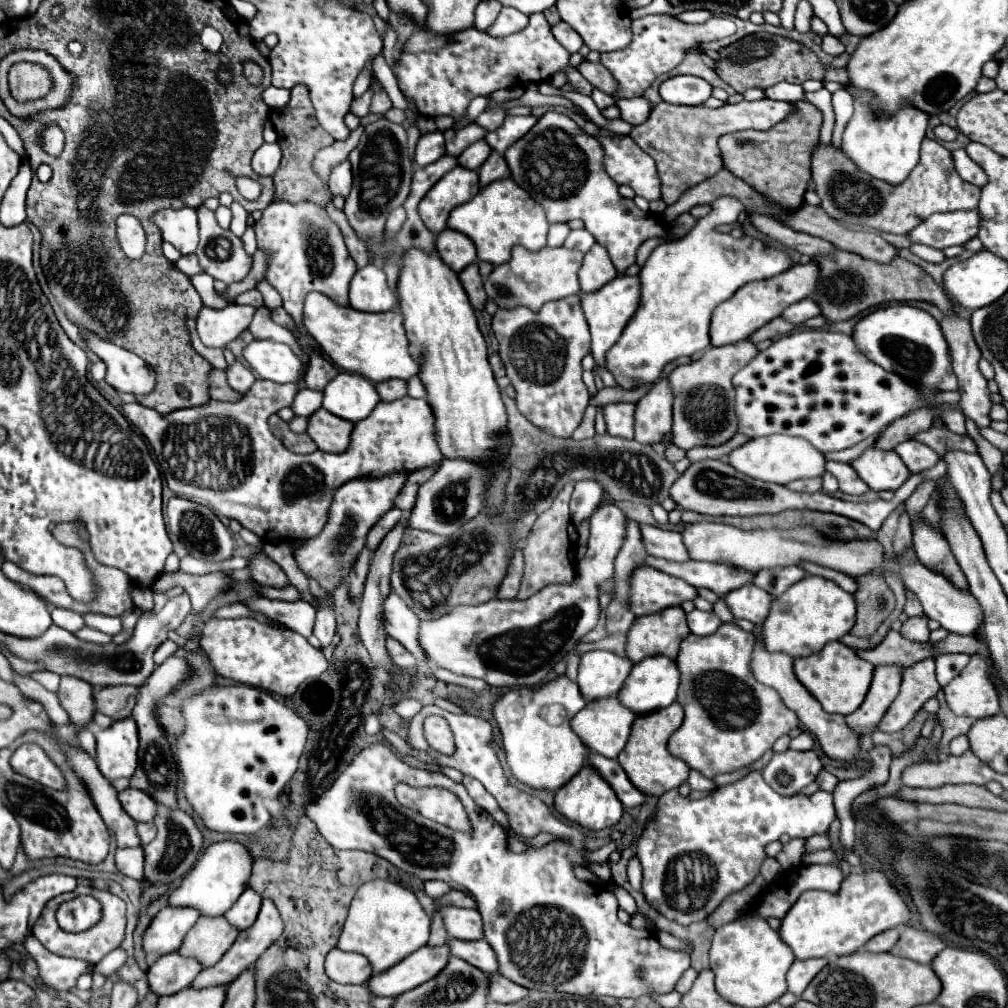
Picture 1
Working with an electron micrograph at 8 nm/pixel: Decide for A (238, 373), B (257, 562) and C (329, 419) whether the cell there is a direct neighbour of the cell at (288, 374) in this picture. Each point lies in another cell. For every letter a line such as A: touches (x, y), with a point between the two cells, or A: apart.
A: touches (252, 370)
B: apart
C: apart

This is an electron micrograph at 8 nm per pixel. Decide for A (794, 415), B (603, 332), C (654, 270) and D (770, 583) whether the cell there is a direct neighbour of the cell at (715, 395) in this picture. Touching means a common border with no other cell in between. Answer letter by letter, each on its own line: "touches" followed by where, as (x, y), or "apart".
A: touches (734, 391)
B: apart
C: touches (702, 352)
D: apart

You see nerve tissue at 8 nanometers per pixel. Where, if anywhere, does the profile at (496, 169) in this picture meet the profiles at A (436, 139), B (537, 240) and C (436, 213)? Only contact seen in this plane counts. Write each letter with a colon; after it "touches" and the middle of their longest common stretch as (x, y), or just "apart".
A: apart
B: touches (496, 180)
C: touches (478, 179)

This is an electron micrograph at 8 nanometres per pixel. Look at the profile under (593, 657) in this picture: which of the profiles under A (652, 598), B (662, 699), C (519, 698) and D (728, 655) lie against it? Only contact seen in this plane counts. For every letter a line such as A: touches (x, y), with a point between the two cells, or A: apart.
A: apart
B: touches (625, 679)
C: touches (580, 692)
D: apart

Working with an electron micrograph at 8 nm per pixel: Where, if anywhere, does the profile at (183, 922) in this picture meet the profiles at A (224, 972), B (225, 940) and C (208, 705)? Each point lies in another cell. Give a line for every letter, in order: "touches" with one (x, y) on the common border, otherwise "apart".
A: apart
B: touches (186, 934)
C: apart

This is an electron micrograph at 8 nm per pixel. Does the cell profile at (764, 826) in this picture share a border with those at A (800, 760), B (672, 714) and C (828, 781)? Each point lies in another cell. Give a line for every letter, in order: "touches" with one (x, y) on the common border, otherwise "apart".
A: touches (774, 789)
B: touches (667, 791)
C: touches (825, 790)

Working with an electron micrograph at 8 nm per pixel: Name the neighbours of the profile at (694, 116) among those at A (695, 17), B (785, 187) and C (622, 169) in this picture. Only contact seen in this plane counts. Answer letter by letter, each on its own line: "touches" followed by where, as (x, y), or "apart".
A: apart
B: touches (752, 129)
C: touches (652, 159)

